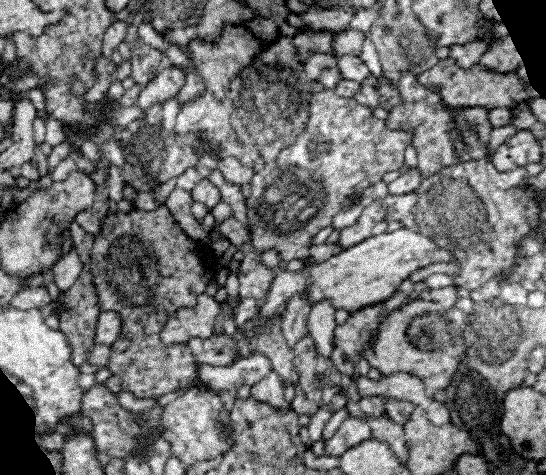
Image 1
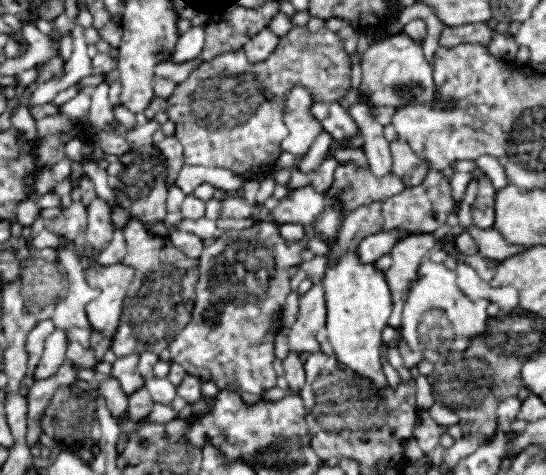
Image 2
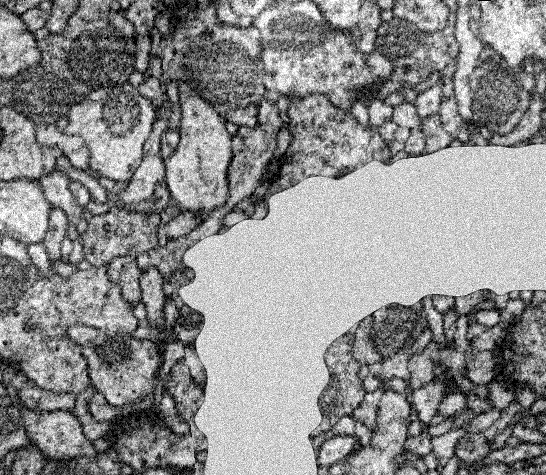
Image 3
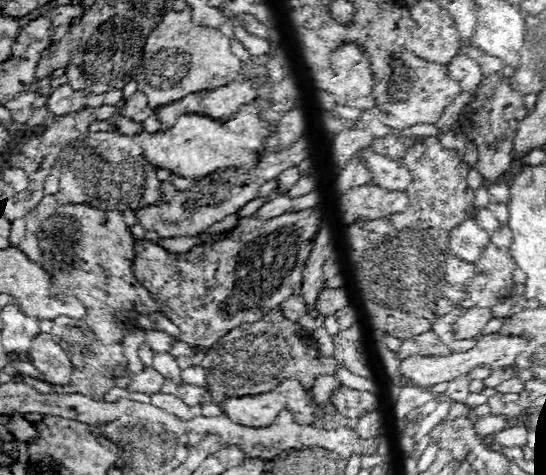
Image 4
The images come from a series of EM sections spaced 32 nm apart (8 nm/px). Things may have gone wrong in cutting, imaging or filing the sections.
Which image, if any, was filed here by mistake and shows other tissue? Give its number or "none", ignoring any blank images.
none

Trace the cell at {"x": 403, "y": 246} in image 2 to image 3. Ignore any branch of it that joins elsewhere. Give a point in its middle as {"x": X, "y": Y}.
{"x": 141, "y": 188}

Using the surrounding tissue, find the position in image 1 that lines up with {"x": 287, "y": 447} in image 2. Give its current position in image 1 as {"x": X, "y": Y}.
{"x": 457, "y": 143}

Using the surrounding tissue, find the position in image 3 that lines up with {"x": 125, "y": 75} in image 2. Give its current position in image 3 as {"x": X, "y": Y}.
{"x": 398, "y": 431}

